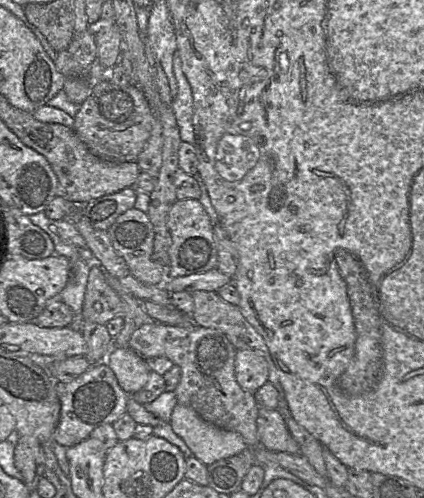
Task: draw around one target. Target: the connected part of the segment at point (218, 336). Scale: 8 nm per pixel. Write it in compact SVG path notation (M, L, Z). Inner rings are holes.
M157 321L139 326L131 335L128 346L144 359L166 357L181 369L180 382L175 394L177 402L192 408L205 421L241 435L248 448L261 447L257 435L256 420L259 406L254 394L244 390L236 381L236 348L219 330L196 325L171 326Z

